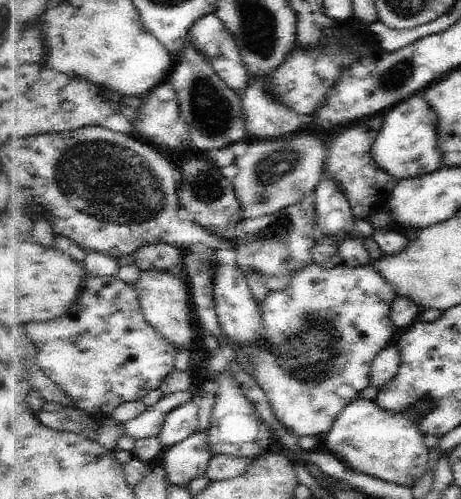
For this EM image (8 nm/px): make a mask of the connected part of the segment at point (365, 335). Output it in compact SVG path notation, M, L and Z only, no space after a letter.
M342 262L339 266L325 268L321 264L309 264L307 268L299 270L293 276L293 284L287 290L279 290L279 292L270 292L262 306L263 324L267 330L267 340L263 340L261 346L239 346L242 355L245 354L255 370L258 384L265 390L269 398L272 409L277 419L297 437L301 436L327 436L341 414L345 412L352 402L361 399L361 394L371 386L371 374L373 372L373 362L376 362L377 356L397 341L402 330L395 326L393 318L391 318L391 310L393 304L398 299L399 294L393 290L393 286L389 284L388 279L378 271L375 265L358 266L355 268L346 262Z

